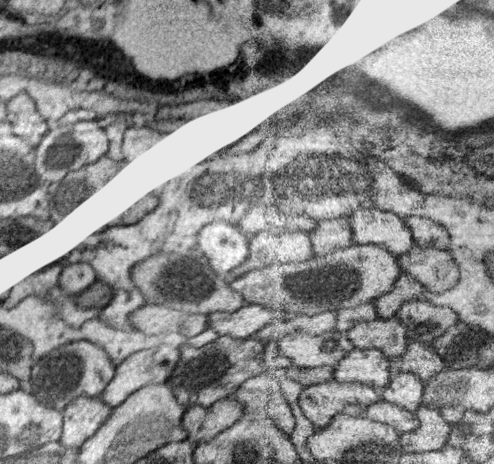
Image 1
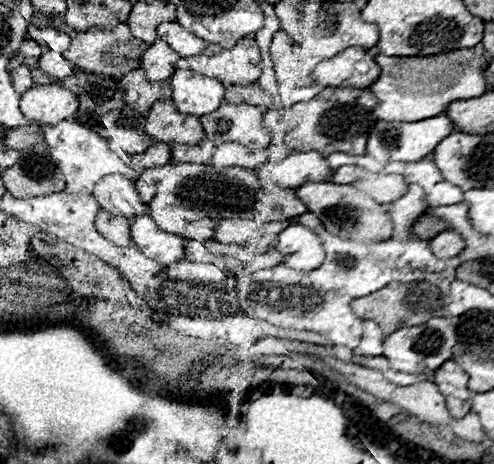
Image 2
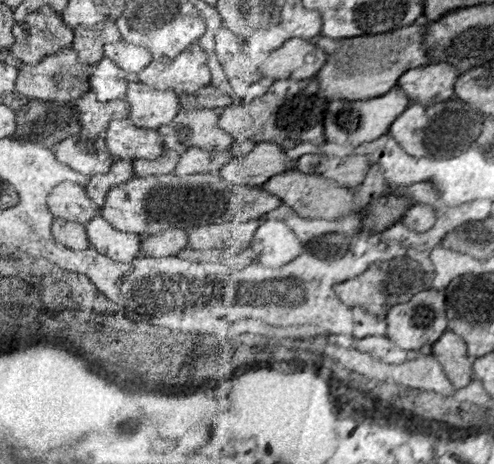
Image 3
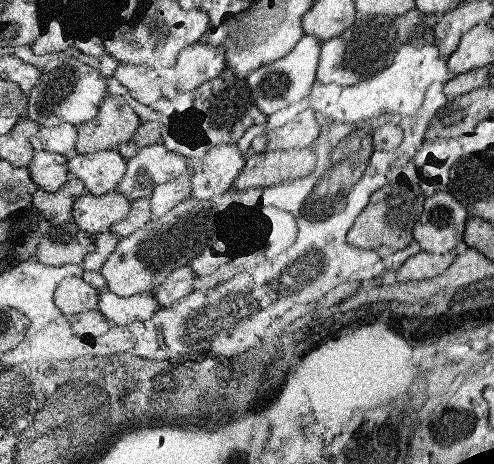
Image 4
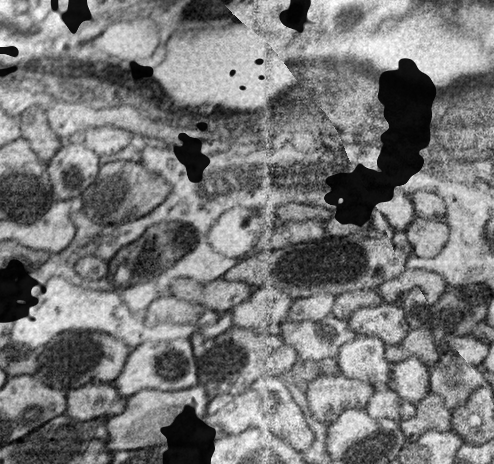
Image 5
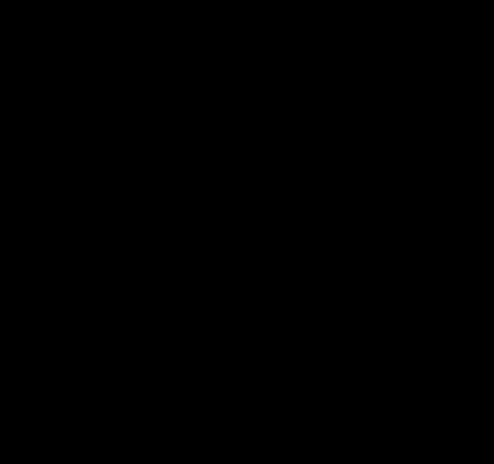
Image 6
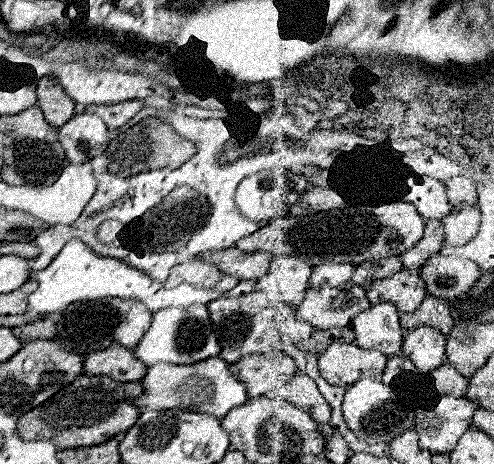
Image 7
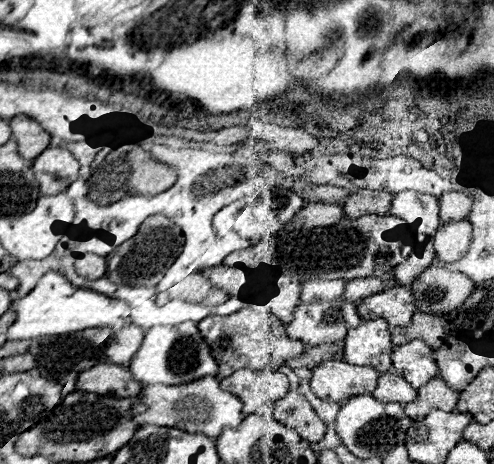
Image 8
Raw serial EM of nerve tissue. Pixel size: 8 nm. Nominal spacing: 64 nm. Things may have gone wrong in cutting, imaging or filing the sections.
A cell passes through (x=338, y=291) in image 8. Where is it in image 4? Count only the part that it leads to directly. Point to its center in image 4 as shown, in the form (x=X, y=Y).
(x=165, y=196)

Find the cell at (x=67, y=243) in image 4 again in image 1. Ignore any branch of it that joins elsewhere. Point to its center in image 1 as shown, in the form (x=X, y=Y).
(x=425, y=321)

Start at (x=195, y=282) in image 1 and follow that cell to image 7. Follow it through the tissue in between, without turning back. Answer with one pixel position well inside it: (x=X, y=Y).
(x=250, y=267)

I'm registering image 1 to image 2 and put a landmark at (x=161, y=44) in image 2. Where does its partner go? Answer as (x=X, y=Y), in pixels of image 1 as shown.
(x=410, y=408)

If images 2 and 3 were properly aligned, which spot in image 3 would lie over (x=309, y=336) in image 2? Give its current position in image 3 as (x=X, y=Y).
(x=302, y=329)

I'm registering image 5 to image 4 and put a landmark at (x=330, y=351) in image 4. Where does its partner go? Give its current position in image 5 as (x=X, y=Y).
(x=227, y=98)

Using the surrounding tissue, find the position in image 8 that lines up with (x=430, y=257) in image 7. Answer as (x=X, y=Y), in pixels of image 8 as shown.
(x=419, y=272)

